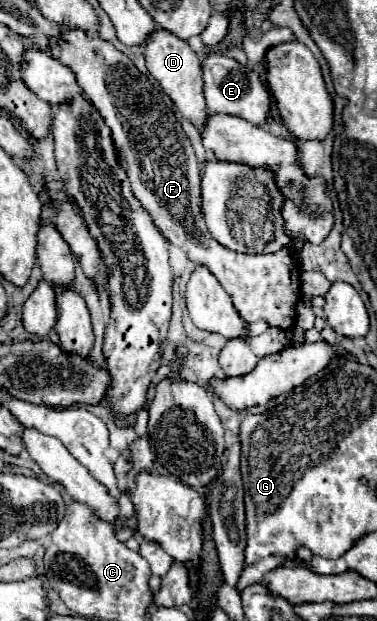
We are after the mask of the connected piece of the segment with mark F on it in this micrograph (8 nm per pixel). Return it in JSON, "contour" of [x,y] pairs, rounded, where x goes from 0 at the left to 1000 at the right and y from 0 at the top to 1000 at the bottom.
{"contour":[[[170,45],[127,84],[196,116],[218,148],[297,209],[318,267],[340,277],[350,309],[398,341],[435,383],[477,396],[509,422],[562,435],[647,519],[700,515],[711,525],[775,528],[796,477],[796,432],[780,425],[775,406],[743,399],[727,409],[631,409],[552,377],[531,322],[531,267],[509,232],[398,129],[292,68],[244,61],[212,45]]]}

